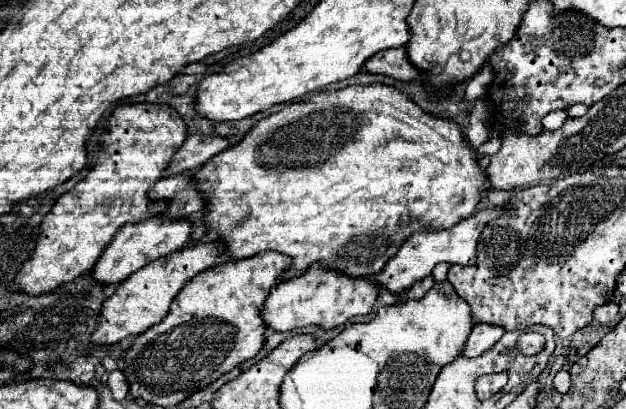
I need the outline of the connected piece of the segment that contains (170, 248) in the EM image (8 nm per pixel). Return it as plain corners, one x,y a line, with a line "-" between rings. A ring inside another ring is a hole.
159,216
147,218
145,222
127,224
127,226
123,226
123,230
119,230
119,234
115,234
111,246
107,246
107,250
95,264
93,278
103,284
121,282
121,280
129,278
133,272
147,266
149,262
153,262
161,256
167,256
175,250
181,250
191,240
191,230
193,230
191,222
159,222

